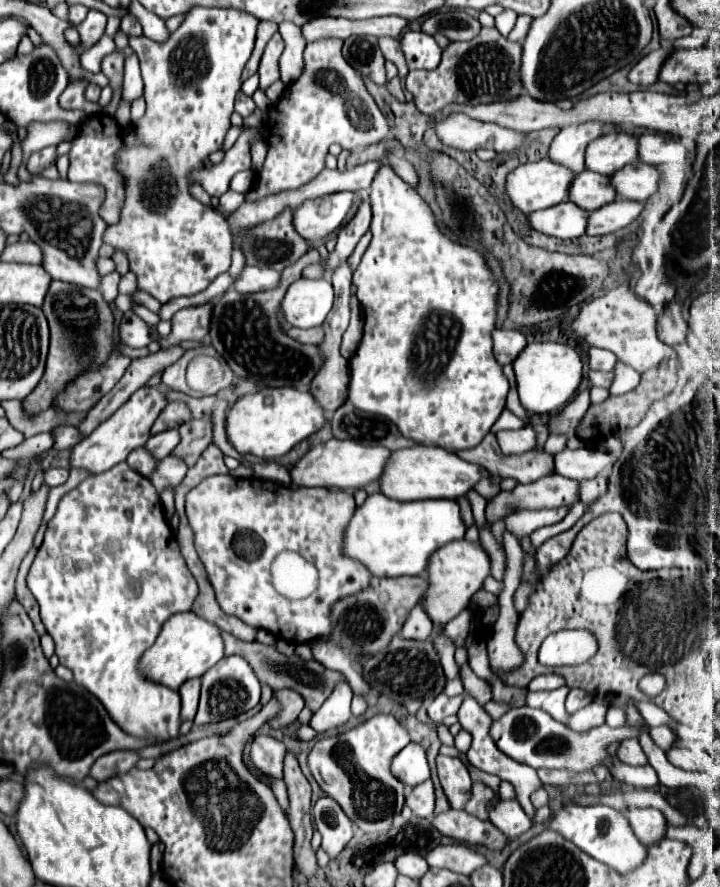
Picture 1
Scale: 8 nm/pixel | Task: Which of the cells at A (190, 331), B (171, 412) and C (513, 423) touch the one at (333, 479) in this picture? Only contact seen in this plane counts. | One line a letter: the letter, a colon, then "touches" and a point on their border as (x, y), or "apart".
A: apart
B: apart
C: apart

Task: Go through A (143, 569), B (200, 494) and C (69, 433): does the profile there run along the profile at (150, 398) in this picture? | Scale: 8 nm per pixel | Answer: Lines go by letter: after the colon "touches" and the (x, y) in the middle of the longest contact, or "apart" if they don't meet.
A: touches (107, 470)
B: apart
C: touches (77, 442)

